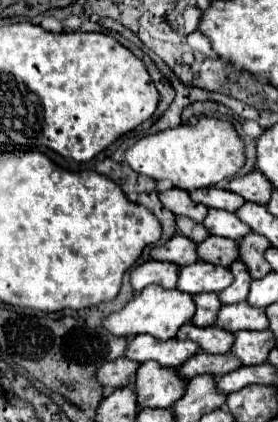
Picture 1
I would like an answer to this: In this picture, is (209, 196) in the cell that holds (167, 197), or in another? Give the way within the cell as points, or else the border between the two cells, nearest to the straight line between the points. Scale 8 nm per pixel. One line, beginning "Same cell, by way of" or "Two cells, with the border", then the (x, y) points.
Two cells, with the border (189, 192), (192, 201), (195, 201), (197, 204), (205, 205)

